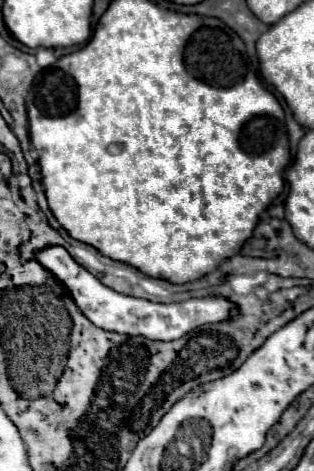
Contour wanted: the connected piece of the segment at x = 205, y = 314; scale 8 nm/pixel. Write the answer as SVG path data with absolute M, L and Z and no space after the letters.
M63 247L43 249L37 255L37 259L41 261L43 267L47 267L69 289L77 307L81 309L81 313L85 317L89 317L91 323L95 323L97 327L113 329L117 333L125 333L125 335L143 335L143 337L153 337L153 339L159 339L159 341L173 341L173 339L189 333L189 329L195 329L195 327L201 327L201 325L213 323L213 321L225 321L225 317L229 317L229 309L233 307L223 297L187 299L187 301L181 301L181 303L165 305L165 303L151 303L151 301L145 301L145 299L121 295L121 293L105 287L85 267L75 263Z

